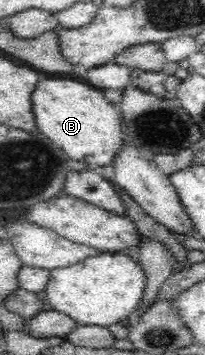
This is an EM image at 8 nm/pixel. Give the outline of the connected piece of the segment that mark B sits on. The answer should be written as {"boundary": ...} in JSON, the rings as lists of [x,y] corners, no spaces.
{"boundary":[[[66,78],[40,80],[32,90],[30,103],[38,132],[66,153],[70,159],[84,161],[89,165],[108,166],[114,153],[124,144],[125,136],[122,135],[121,118],[117,107],[106,102],[102,91],[90,85]]]}

